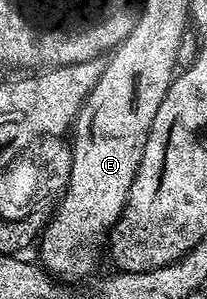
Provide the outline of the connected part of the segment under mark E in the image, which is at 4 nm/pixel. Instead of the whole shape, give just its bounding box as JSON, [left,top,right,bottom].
[38,23,179,278]

